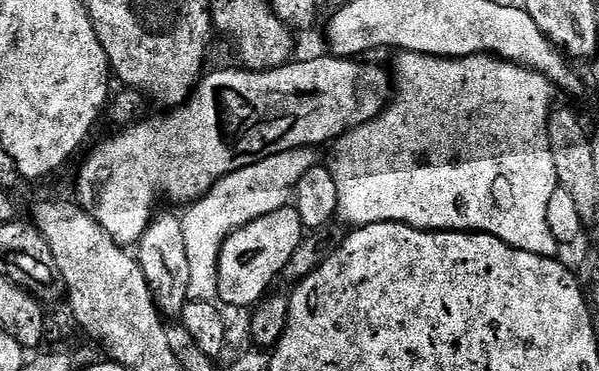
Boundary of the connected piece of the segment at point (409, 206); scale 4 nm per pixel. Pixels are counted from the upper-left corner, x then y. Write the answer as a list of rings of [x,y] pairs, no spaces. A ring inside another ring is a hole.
[[[403,52],[398,55],[394,73],[397,75],[397,89],[387,104],[387,108],[365,124],[348,130],[334,143],[335,164],[333,171],[339,193],[337,218],[340,223],[351,228],[377,224],[378,222],[400,222],[418,230],[457,230],[488,234],[518,250],[533,252],[542,258],[554,258],[561,250],[561,243],[553,236],[549,228],[549,200],[553,192],[560,189],[557,168],[553,164],[549,119],[553,114],[551,92],[553,85],[550,78],[534,68],[508,62],[498,56],[474,54],[468,58],[438,58],[432,54],[412,54]]]

